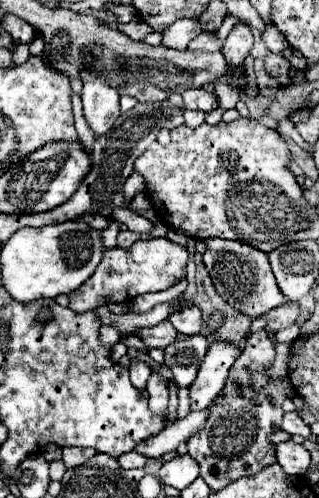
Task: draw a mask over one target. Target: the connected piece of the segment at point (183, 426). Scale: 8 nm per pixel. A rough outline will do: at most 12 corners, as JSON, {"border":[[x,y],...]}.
{"border":[[190,412],[138,444],[146,458],[160,458],[202,430],[208,412]]}

